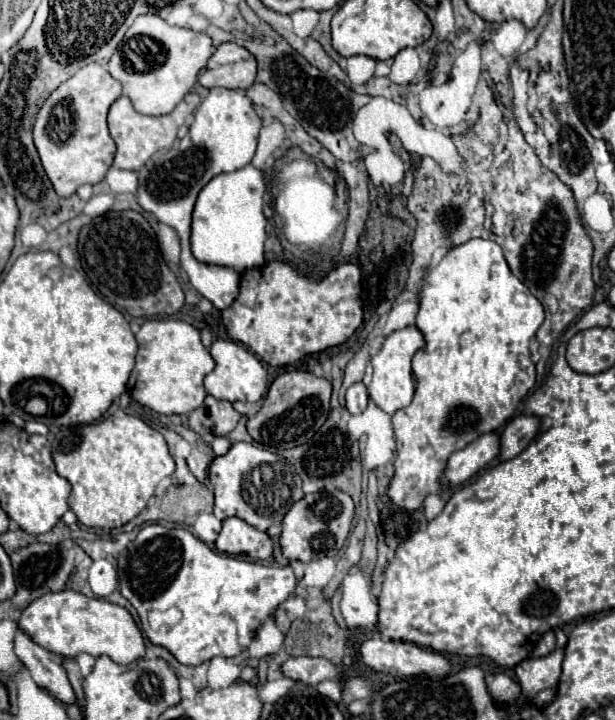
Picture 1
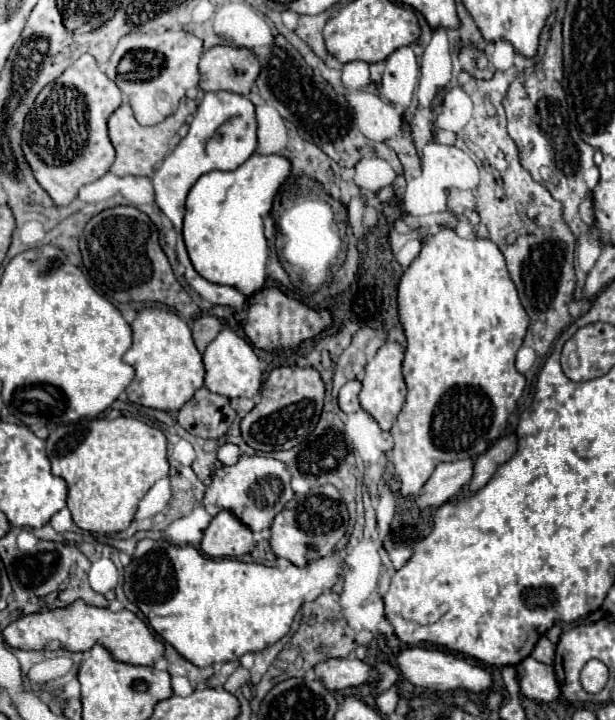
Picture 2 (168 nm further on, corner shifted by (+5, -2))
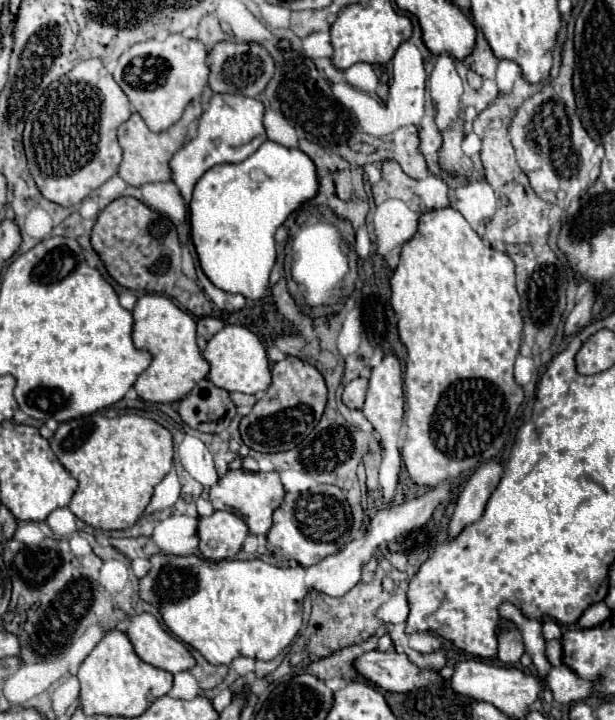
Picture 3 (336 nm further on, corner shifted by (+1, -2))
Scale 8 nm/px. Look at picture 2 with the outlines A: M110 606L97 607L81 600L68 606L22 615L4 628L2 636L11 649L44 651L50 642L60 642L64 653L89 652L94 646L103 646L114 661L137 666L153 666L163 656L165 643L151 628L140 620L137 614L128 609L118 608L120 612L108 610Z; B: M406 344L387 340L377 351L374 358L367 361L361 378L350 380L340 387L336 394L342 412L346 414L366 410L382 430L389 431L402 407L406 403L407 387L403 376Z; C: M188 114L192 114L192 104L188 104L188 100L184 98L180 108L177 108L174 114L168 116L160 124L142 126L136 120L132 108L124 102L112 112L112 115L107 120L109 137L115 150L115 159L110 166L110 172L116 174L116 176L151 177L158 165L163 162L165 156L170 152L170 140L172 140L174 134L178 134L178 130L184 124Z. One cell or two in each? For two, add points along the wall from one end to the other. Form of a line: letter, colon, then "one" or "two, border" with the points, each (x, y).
A: one
B: two, border (360, 378), (358, 401), (362, 408)
C: one

